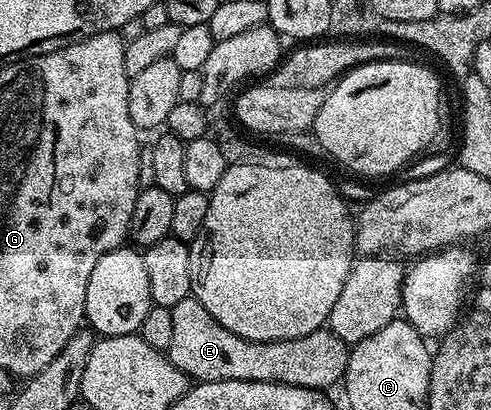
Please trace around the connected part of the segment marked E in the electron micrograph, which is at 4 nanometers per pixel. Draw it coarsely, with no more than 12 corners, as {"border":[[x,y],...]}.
{"border":[[193,296],[171,307],[168,360],[196,383],[338,387],[330,328],[250,342]]}

